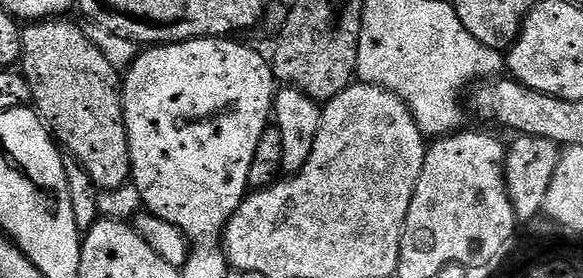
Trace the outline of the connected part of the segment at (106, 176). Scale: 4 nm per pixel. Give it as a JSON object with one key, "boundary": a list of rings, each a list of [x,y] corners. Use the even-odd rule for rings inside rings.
{"boundary":[[[70,20],[32,22],[22,32],[20,73],[32,88],[33,109],[48,123],[59,147],[92,176],[98,190],[115,190],[131,181],[130,141],[122,111],[119,71],[104,60],[85,29]]]}

